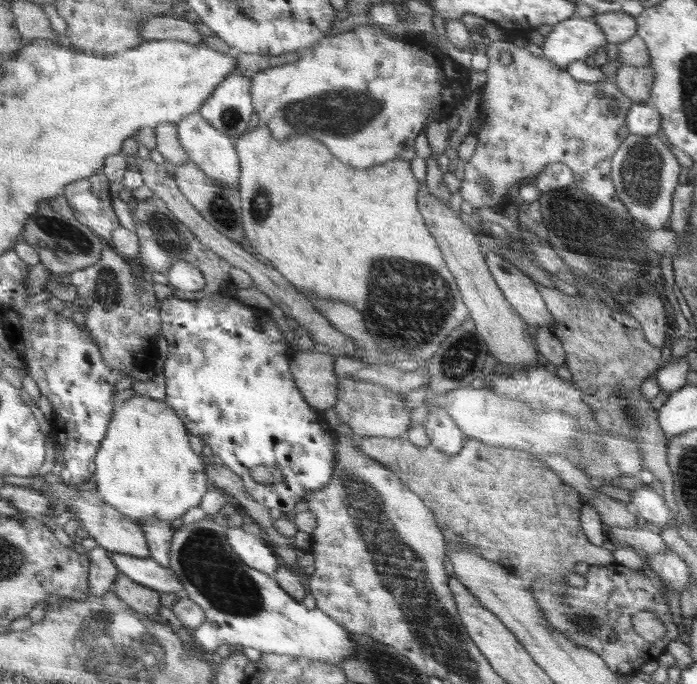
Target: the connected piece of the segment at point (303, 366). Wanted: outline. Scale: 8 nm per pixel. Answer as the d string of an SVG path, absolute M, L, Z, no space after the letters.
M294 352L292 376L303 397L322 412L336 404L335 357L329 353Z

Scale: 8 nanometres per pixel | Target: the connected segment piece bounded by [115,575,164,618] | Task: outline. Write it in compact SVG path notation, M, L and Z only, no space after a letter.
M120 575L115 585L115 592L120 598L124 598L124 602L128 602L134 610L138 610L150 618L154 618L160 612L160 608L164 606L159 590L139 584L125 575Z

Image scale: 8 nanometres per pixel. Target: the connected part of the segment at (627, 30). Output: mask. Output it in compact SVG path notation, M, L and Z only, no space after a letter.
M624 12L596 13L593 20L598 24L605 40L615 45L635 36L637 30L635 18Z

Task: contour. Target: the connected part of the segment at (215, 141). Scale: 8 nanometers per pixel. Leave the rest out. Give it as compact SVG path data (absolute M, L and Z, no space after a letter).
M194 113L182 119L179 123L180 138L191 161L204 169L212 178L218 179L230 189L240 188L240 166L238 151L234 139L224 134L223 130L212 125L201 113Z

